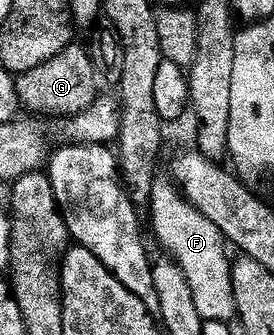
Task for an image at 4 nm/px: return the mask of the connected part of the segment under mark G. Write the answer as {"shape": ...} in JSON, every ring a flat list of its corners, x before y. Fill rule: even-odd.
{"shape":[[74,44,63,52,59,52,59,56,51,56,51,60,47,60,47,64,39,64,39,68,31,68,31,72,20,75,17,78,17,96,26,111,35,110,49,114,72,116,91,108,91,104,99,97,97,84,99,85,99,77,95,64,92,62,90,51,84,45,81,47,80,44]]}

